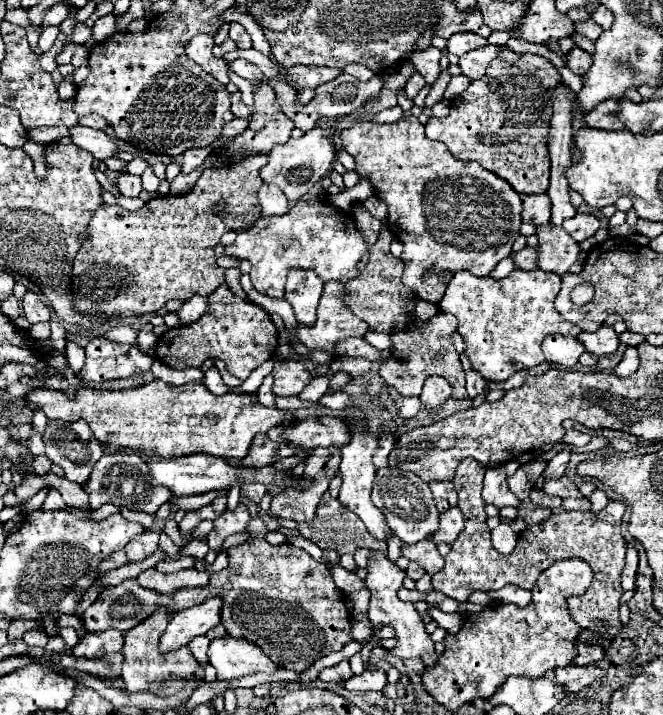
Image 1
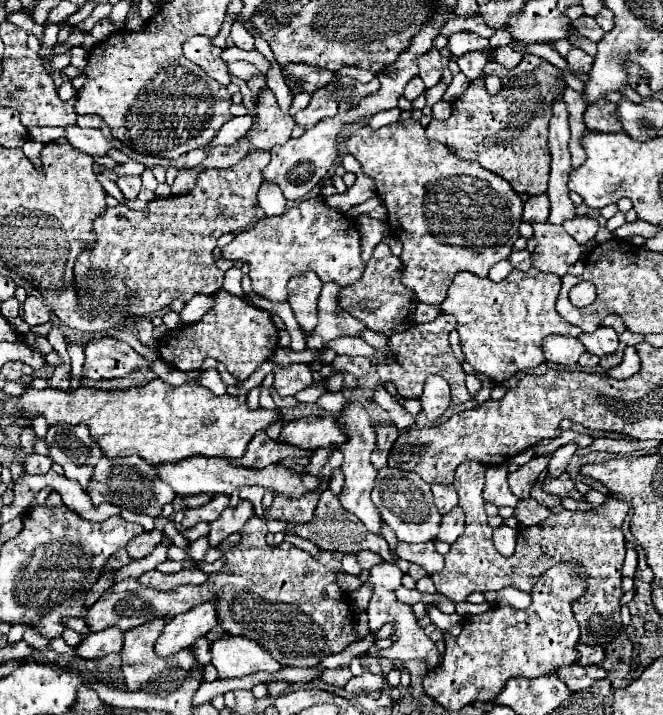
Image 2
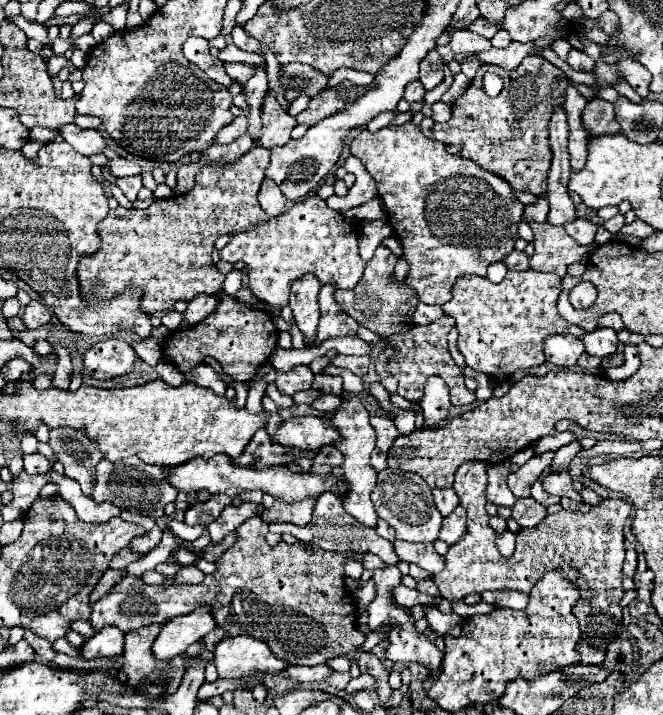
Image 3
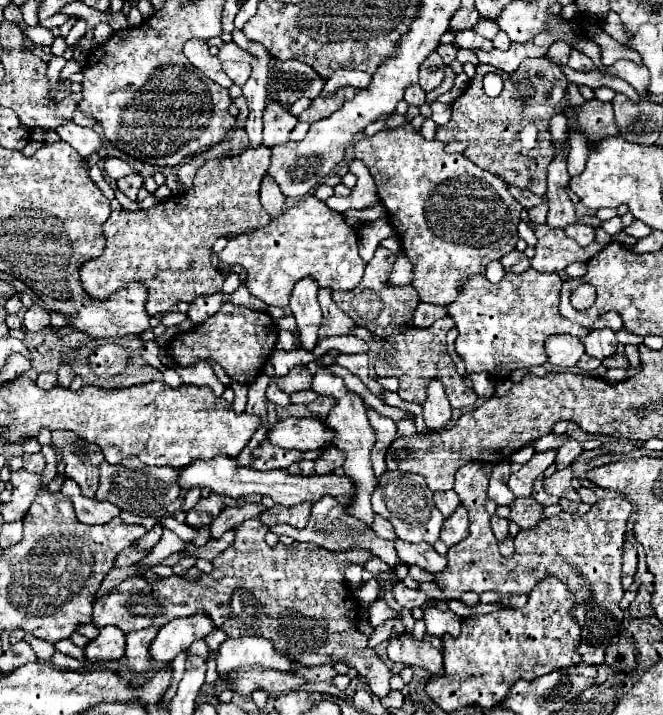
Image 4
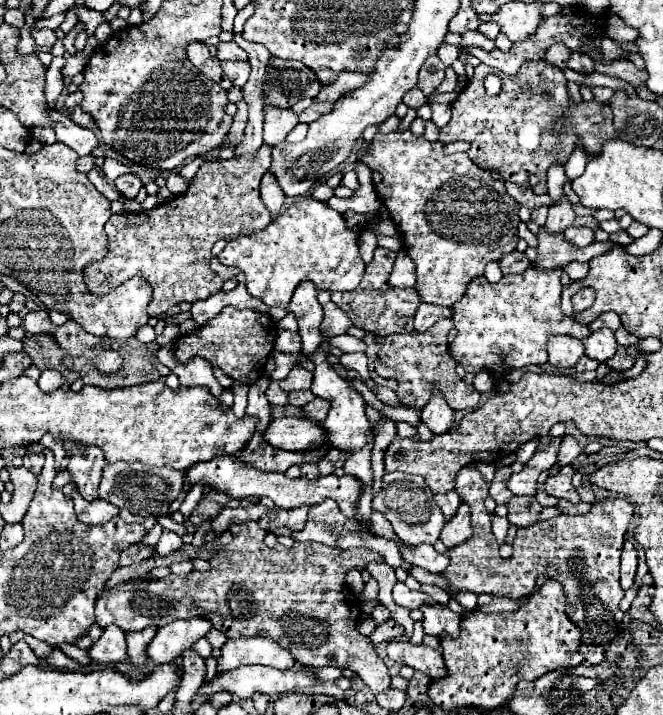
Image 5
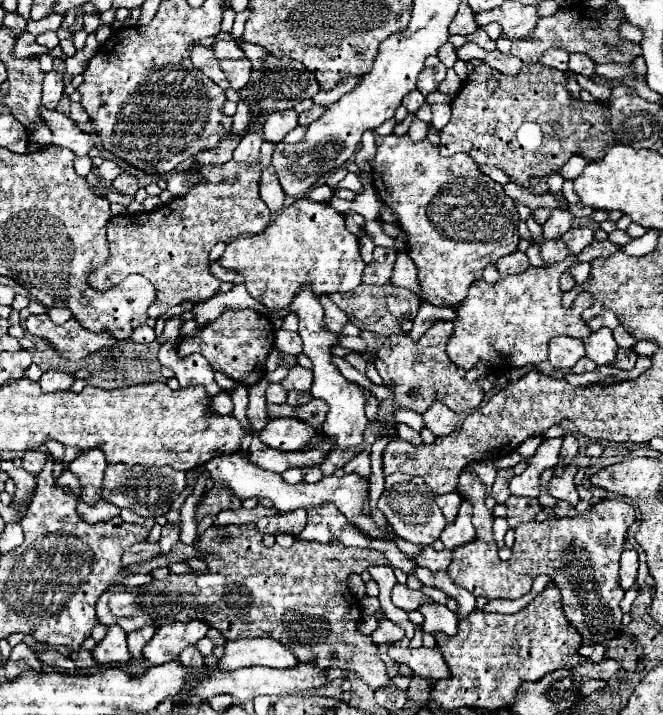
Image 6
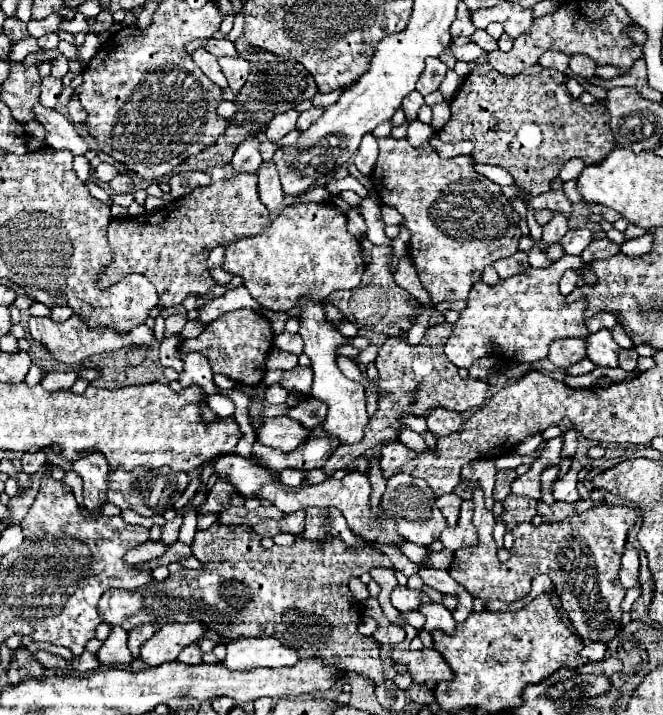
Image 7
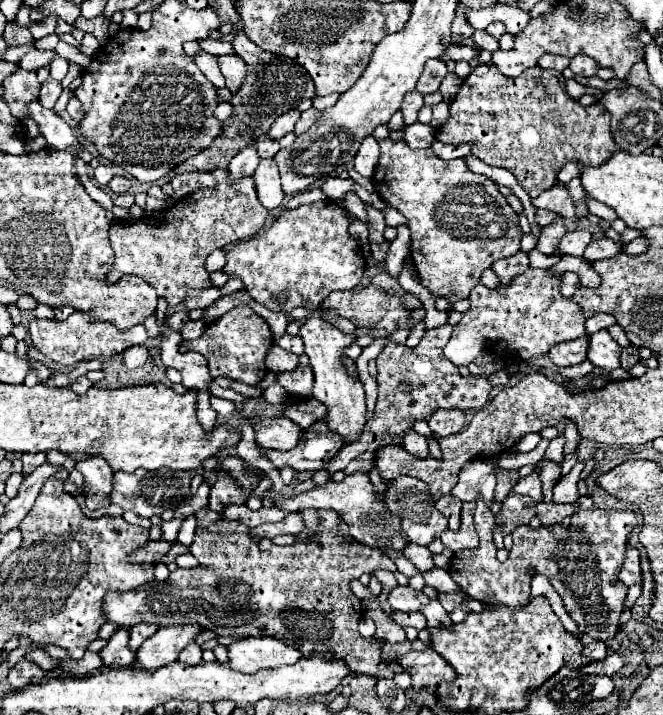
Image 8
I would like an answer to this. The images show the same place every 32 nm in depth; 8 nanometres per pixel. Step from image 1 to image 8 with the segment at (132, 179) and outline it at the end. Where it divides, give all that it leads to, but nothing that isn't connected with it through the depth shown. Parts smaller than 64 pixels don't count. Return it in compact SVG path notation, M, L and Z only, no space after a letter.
M114 176L108 182L108 190L112 194L124 194L124 192L128 192L128 188L130 188L130 180L128 178L122 178L122 176Z

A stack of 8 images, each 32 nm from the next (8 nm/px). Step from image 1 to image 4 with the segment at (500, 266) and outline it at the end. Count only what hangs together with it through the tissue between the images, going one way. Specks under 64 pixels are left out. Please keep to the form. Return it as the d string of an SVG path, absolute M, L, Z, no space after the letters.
M490 262L488 266L486 266L486 278L490 280L490 282L500 282L502 280L502 276L504 276L504 268L498 264L498 262Z

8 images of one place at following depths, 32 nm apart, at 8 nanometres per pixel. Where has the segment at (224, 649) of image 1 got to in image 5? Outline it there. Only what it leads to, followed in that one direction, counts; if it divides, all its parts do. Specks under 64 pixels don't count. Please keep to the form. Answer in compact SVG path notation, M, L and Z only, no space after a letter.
M238 638L222 646L218 670L228 672L246 664L262 664L278 670L288 670L296 664L292 654L272 638Z

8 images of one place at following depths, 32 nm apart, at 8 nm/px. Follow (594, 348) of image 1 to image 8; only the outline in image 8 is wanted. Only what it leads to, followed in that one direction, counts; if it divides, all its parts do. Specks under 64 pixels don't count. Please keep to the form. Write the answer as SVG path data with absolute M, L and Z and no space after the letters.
M600 330L590 336L588 346L588 360L602 370L616 370L620 368L620 346L612 340L608 330Z

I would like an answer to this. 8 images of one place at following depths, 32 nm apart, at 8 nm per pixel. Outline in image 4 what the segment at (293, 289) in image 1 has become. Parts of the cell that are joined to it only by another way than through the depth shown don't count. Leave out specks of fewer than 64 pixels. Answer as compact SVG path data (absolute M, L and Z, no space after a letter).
M304 278L296 282L290 298L290 310L298 322L302 348L308 352L314 350L318 344L318 328L322 320L322 310L316 296L318 296L316 282L310 278Z

